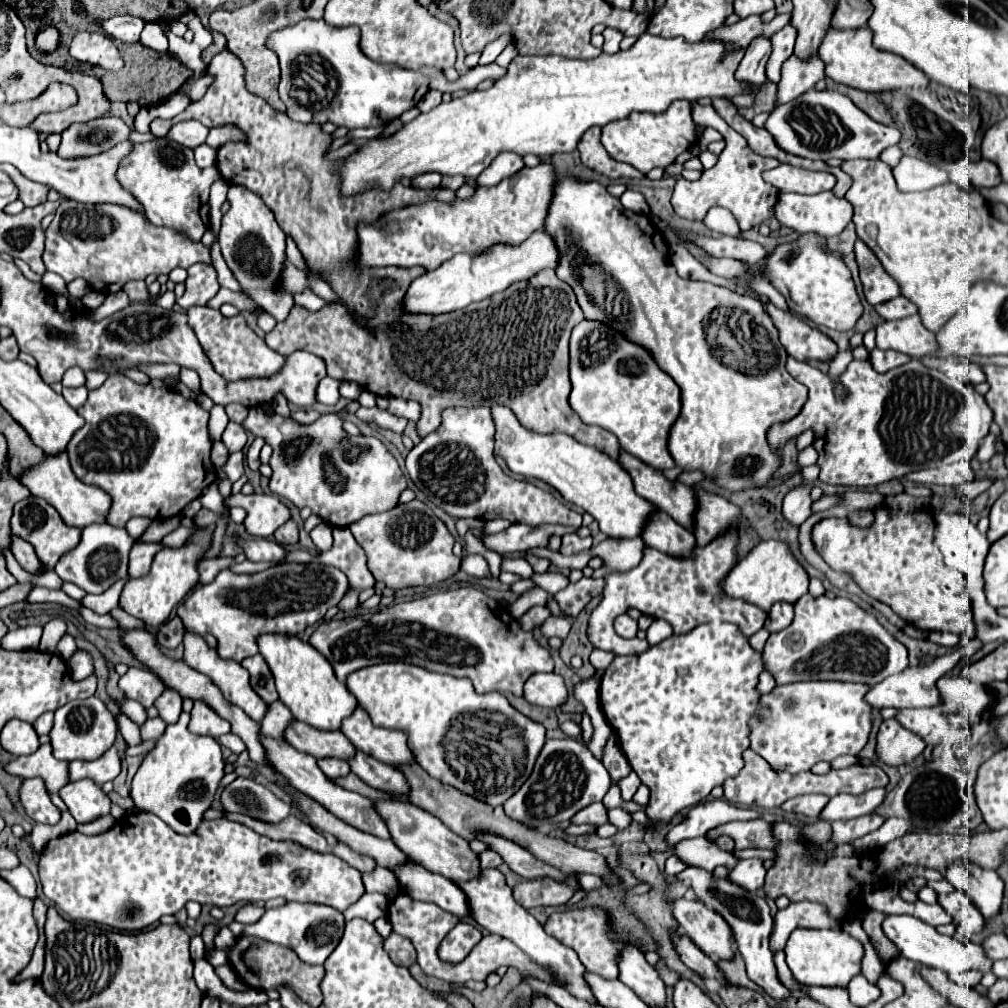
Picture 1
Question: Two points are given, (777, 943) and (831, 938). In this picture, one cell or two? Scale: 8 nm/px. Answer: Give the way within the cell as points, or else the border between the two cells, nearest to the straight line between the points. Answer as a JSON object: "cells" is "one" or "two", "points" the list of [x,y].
{"cells":"two","points":[[784,951],[786,942],[789,940],[791,933],[795,931],[795,929],[832,929],[839,927]]}

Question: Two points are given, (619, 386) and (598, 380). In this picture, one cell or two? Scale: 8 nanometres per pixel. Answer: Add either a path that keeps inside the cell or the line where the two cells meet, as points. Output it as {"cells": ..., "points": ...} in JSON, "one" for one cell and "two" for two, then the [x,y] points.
{"cells":"one","points":[[607,386]]}

